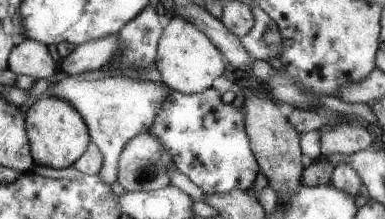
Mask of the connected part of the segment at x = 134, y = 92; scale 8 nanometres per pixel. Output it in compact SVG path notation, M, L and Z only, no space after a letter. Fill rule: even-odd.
M66 75L65 79L53 81L45 93L65 98L80 111L89 125L89 133L94 145L100 148L103 155L102 169L98 177L111 187L118 179L119 157L124 146L134 136L148 132L152 123L156 121L156 115L162 109L164 99L168 99L172 89L160 82L126 76L109 76L87 81L78 79L76 75Z

